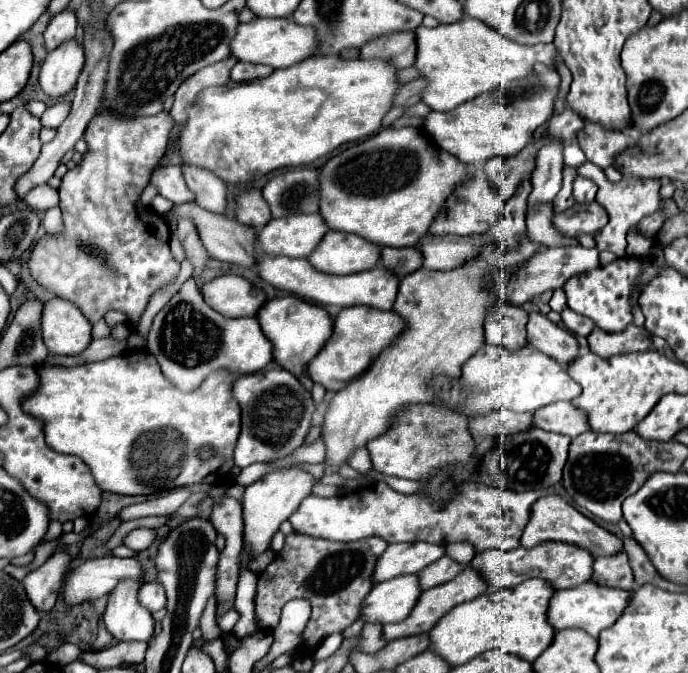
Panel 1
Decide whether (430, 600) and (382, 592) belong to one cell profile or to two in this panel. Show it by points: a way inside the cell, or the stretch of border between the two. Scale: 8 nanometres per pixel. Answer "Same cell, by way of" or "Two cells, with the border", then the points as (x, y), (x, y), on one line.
Two cells, with the border (383, 626), (387, 623), (400, 623), (404, 621), (417, 604), (422, 590)

